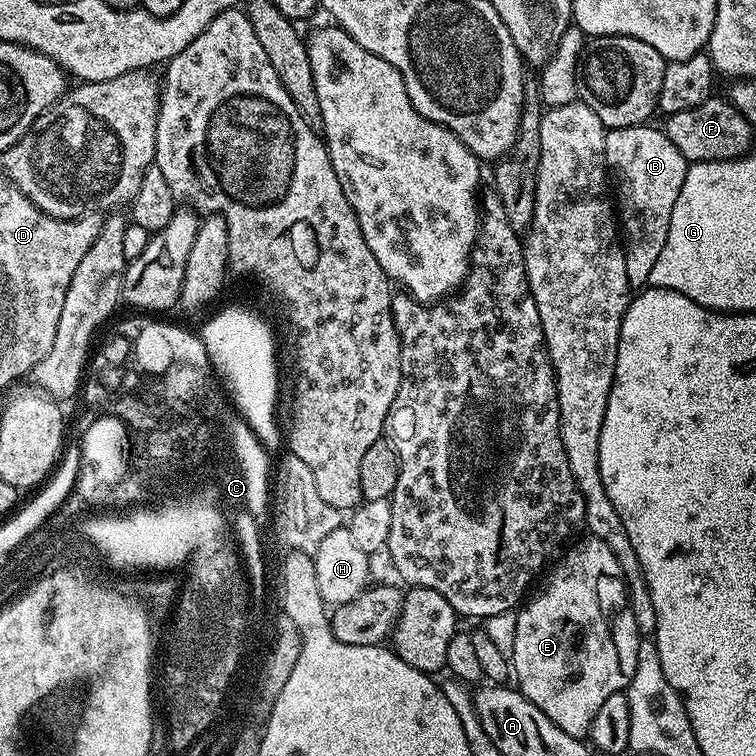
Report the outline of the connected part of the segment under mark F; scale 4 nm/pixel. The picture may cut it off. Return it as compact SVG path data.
M709 98L690 110L671 113L662 124L664 133L678 146L678 150L693 164L707 160L735 160L749 151L754 125L738 114L727 98Z

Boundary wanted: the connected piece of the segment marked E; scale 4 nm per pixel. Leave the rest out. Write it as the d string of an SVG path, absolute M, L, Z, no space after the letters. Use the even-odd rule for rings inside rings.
M589 535L587 539L574 545L561 558L560 565L548 576L548 585L515 613L514 650L510 654L510 668L521 694L534 702L546 718L566 730L566 734L578 737L591 729L598 706L602 706L610 694L627 689L634 678L642 639L628 605L628 587L624 584L624 571L618 566L618 558L614 558L610 546L597 536Z

